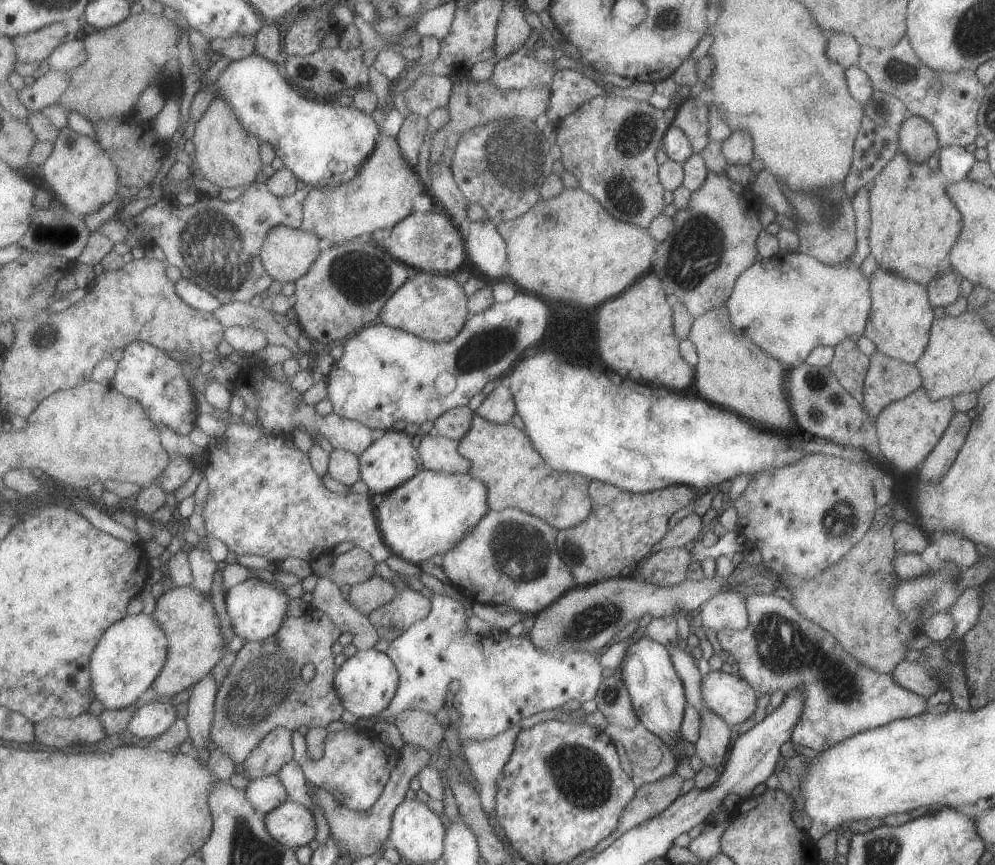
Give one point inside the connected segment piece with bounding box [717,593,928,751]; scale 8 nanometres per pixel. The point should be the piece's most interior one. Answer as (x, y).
(780, 648)

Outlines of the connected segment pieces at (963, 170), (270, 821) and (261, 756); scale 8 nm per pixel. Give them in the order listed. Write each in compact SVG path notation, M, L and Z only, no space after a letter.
M958 145L940 148L938 157L938 170L946 182L958 182L965 179L977 161L974 157L974 153L970 153L966 150L966 147Z
M288 801L265 817L270 832L278 842L293 849L306 846L317 838L319 824L312 808Z
M279 727L272 731L254 750L252 757L244 762L245 774L249 779L263 779L279 775L281 770L294 760L293 730Z

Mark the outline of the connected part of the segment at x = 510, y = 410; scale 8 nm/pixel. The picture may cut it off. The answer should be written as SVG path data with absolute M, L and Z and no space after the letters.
M508 382L491 392L477 412L498 424L511 423L514 416L519 414L519 406Z

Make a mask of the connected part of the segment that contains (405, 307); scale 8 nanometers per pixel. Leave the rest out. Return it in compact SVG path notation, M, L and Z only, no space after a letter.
M419 271L414 279L408 281L396 294L388 301L384 307L381 322L388 326L404 329L411 333L417 334L422 338L436 342L450 342L464 330L467 322L472 316L470 308L470 298L462 284L456 280L455 275L445 275L444 273L429 273Z

